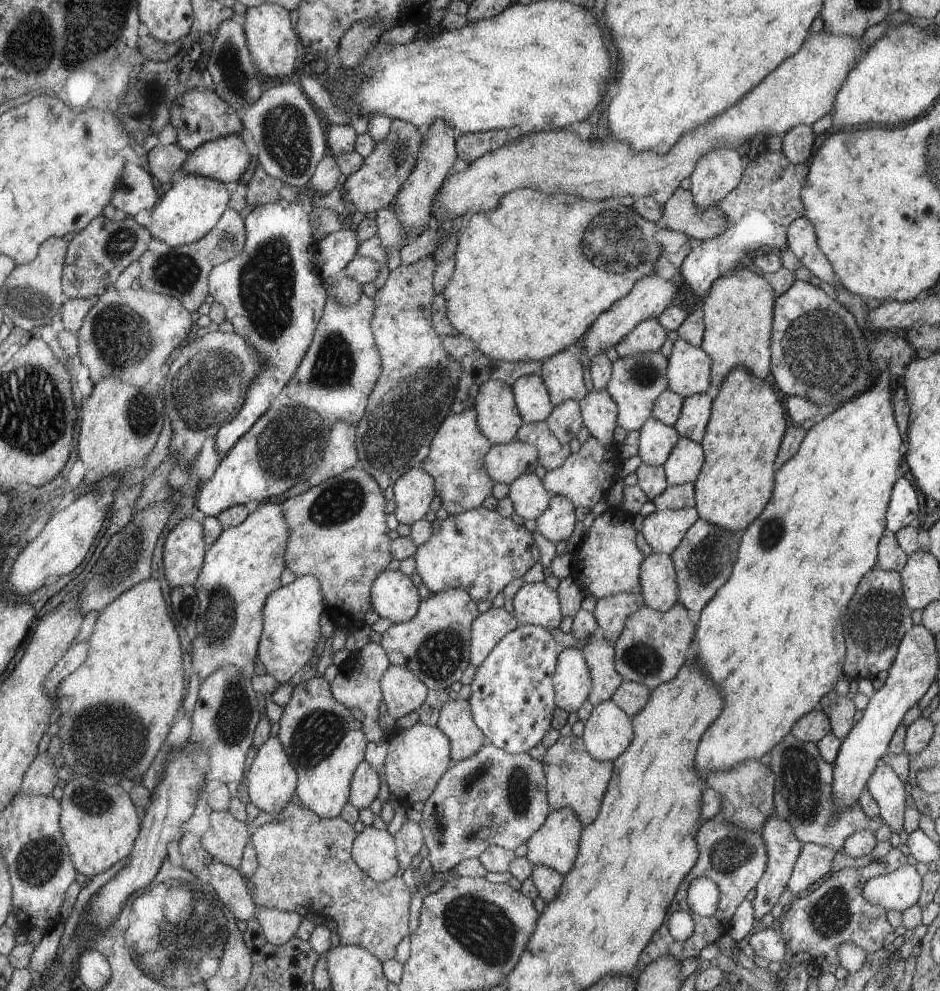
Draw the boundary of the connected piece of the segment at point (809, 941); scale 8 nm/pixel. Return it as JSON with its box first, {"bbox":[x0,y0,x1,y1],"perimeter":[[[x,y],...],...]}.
{"bbox":[776,848,906,974],"perimeter":[[[898,848],[892,849],[882,858],[873,859],[865,867],[834,872],[808,896],[791,901],[789,910],[783,913],[776,923],[784,942],[787,942],[789,955],[806,952],[811,955],[811,962],[819,966],[821,973],[834,974],[840,966],[840,944],[852,942],[867,954],[880,950],[892,928],[886,920],[886,910],[868,902],[868,899],[864,898],[863,889],[871,878],[890,874],[906,865],[906,856],[902,851]]]}

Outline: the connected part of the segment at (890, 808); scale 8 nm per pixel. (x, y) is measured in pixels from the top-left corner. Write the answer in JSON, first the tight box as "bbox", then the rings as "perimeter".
{"bbox":[866,762,906,833],"perimeter":[[[880,762],[866,785],[866,789],[879,806],[879,817],[882,822],[897,833],[903,829],[906,810],[906,786],[902,781],[893,767]]]}

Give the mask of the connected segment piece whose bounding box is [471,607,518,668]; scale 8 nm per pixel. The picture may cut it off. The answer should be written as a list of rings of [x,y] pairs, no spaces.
[[[492,607],[480,613],[472,625],[471,661],[475,668],[482,666],[496,645],[518,627],[516,619],[504,607]]]

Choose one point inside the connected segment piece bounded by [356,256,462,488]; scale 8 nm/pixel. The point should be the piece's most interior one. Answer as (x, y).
(413, 396)

